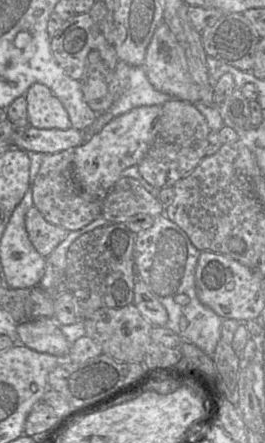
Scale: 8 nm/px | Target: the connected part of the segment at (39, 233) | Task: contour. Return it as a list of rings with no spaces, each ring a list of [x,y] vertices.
[[[31,207],[27,211],[25,227],[34,248],[45,258],[55,250],[69,233],[68,230],[46,221],[36,207]]]

